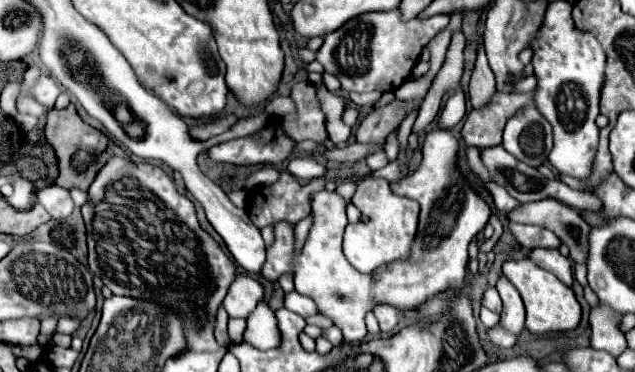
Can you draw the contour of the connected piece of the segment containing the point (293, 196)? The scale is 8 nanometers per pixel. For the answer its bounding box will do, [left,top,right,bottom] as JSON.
[247,171,325,229]

